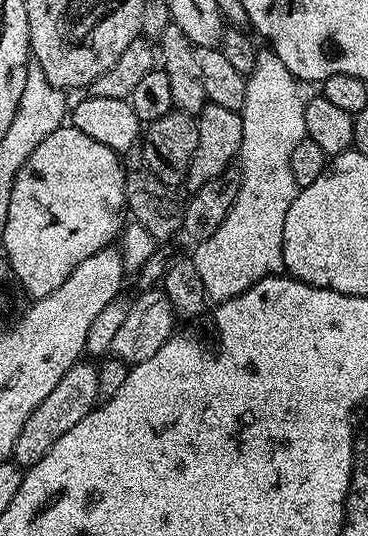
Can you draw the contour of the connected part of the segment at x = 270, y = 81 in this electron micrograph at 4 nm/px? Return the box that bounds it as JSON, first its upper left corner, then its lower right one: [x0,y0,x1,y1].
[191,47,305,303]

